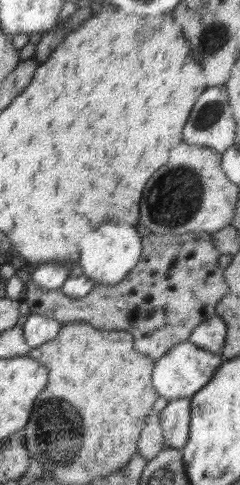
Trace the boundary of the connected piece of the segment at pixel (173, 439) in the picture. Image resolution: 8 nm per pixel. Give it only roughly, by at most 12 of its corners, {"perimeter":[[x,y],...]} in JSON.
{"perimeter":[[191,398],[169,400],[159,412],[166,447],[189,436]]}

